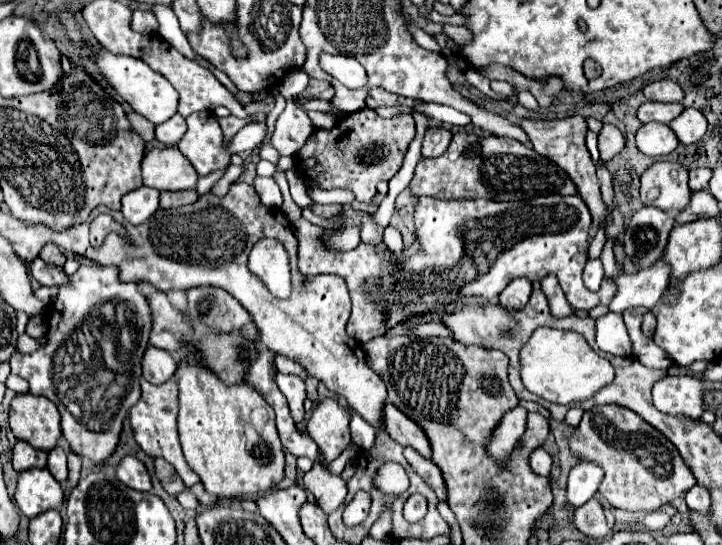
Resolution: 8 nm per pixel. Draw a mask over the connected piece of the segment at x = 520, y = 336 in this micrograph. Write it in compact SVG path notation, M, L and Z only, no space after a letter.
M534 291L530 295L530 301L526 303L526 307L522 311L508 311L508 309L502 309L500 305L486 305L486 307L460 307L456 313L444 317L444 323L452 329L454 333L454 339L464 343L464 345L482 345L486 349L500 349L508 355L510 359L510 385L516 393L518 399L524 399L524 401L534 401L542 407L546 407L550 411L550 415L558 421L564 419L566 411L568 411L568 405L554 405L554 403L548 403L540 397L536 397L534 393L530 393L522 381L520 381L520 359L518 359L518 351L522 349L522 345L530 339L530 335L534 333L534 329L538 327L554 327L554 329L568 329L568 331L576 331L580 335L586 337L586 341L590 343L590 347L594 349L594 319L592 317L578 317L578 315L568 315L568 317L554 317L550 313L550 307L548 307L548 299L542 291Z

